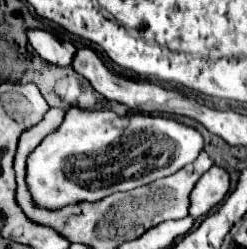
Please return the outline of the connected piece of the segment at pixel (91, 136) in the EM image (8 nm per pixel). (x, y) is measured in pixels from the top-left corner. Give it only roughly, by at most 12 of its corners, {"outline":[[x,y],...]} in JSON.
{"outline":[[71,108],[27,160],[43,208],[101,200],[191,164],[165,116]]}

